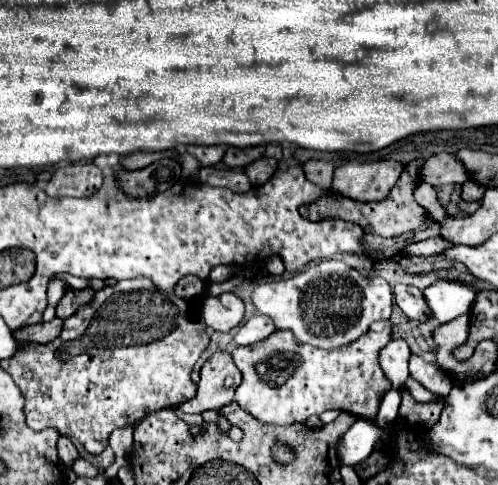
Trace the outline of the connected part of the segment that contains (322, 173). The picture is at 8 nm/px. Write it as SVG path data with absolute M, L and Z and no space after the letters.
M308 160L302 168L304 168L306 178L312 184L316 184L320 188L330 188L332 172L334 172L334 166L330 162L324 162L324 160Z

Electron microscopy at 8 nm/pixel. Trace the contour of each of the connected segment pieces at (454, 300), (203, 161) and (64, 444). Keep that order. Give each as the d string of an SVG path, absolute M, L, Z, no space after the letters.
M436 282L424 290L424 298L438 322L450 322L466 314L476 298L476 290L460 282Z
M188 146L186 150L200 162L200 166L216 166L222 160L222 156L224 156L226 146L212 146L212 148Z
M64 436L58 440L58 456L60 456L60 462L62 462L64 468L72 468L74 460L80 458L80 454L78 454L76 446L72 444L72 440L64 438Z

